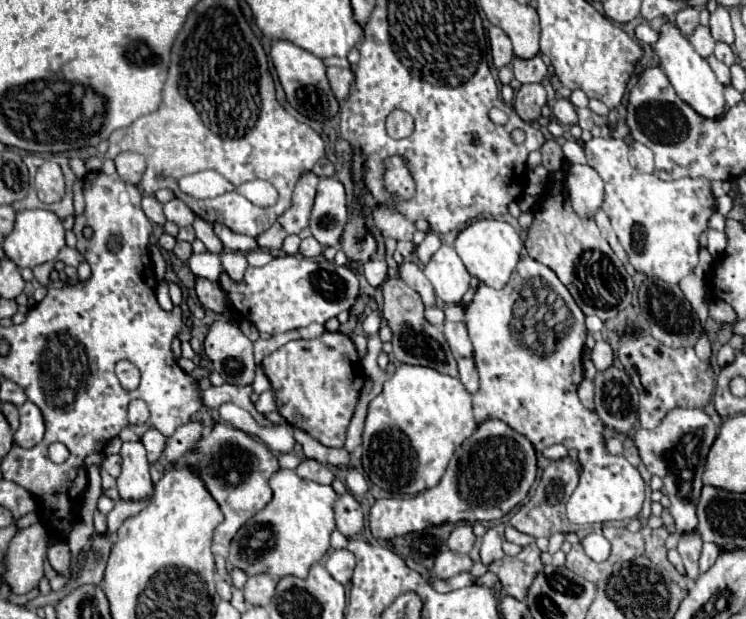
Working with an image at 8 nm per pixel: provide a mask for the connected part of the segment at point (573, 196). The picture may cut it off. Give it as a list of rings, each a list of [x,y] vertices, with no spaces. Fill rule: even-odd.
[[[568,163],[566,165],[566,187],[574,211],[582,217],[594,217],[604,201],[604,183],[590,165]]]

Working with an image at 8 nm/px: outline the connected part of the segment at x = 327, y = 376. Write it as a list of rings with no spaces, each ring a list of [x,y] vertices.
[[[326,331],[316,339],[290,341],[266,355],[262,367],[272,383],[278,413],[292,427],[306,431],[326,447],[344,445],[348,423],[364,387],[360,357],[348,335]]]

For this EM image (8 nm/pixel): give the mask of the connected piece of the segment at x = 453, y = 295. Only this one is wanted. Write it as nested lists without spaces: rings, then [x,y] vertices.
[[[442,245],[432,255],[424,265],[424,275],[430,279],[436,297],[446,305],[462,303],[464,293],[470,289],[470,273],[450,245]]]

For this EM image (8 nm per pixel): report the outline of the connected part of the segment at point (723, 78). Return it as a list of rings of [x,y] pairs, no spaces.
[[[710,55],[708,63],[710,63],[710,67],[716,73],[716,77],[718,77],[720,83],[730,83],[730,69],[722,61],[718,61],[714,55]]]

